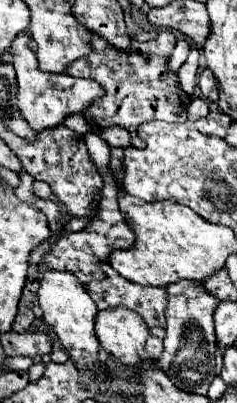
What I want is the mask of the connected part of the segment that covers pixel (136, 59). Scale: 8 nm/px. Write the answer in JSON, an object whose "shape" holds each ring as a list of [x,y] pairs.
{"shape":[[[90,33],[90,53],[86,57],[80,57],[78,61],[72,61],[66,67],[66,73],[72,77],[86,77],[94,79],[104,87],[104,97],[94,101],[84,111],[86,123],[98,129],[104,127],[122,127],[132,135],[134,147],[144,147],[144,141],[138,137],[138,127],[146,121],[162,119],[162,121],[174,121],[184,123],[188,117],[188,105],[190,97],[180,87],[176,73],[166,73],[166,63],[160,63],[156,57],[138,55],[132,47],[130,53],[118,53],[118,49],[110,49],[102,37],[94,37]]]}

